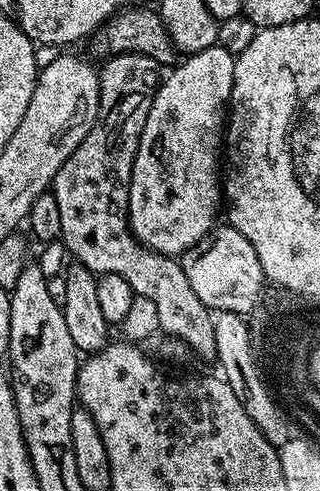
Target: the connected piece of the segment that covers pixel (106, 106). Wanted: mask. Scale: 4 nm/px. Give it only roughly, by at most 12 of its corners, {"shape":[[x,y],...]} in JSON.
{"shape":[[102,61],[99,118],[49,191],[61,243],[215,360],[212,309],[136,240],[131,171],[159,61]]}

